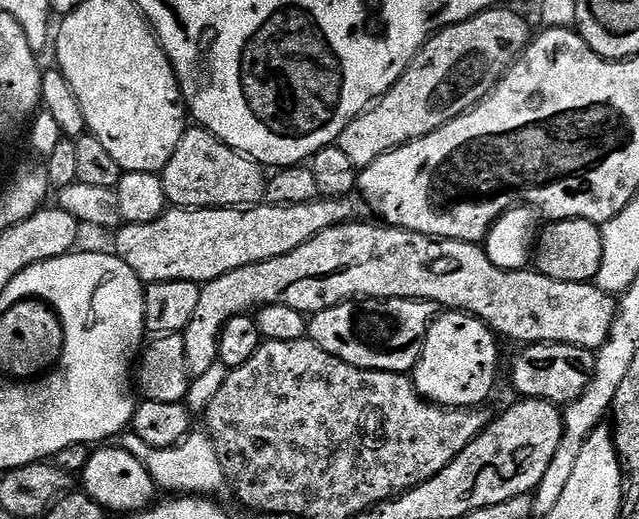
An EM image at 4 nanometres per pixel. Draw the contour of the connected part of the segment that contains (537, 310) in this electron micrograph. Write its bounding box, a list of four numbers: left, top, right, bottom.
[182,223,616,378]

